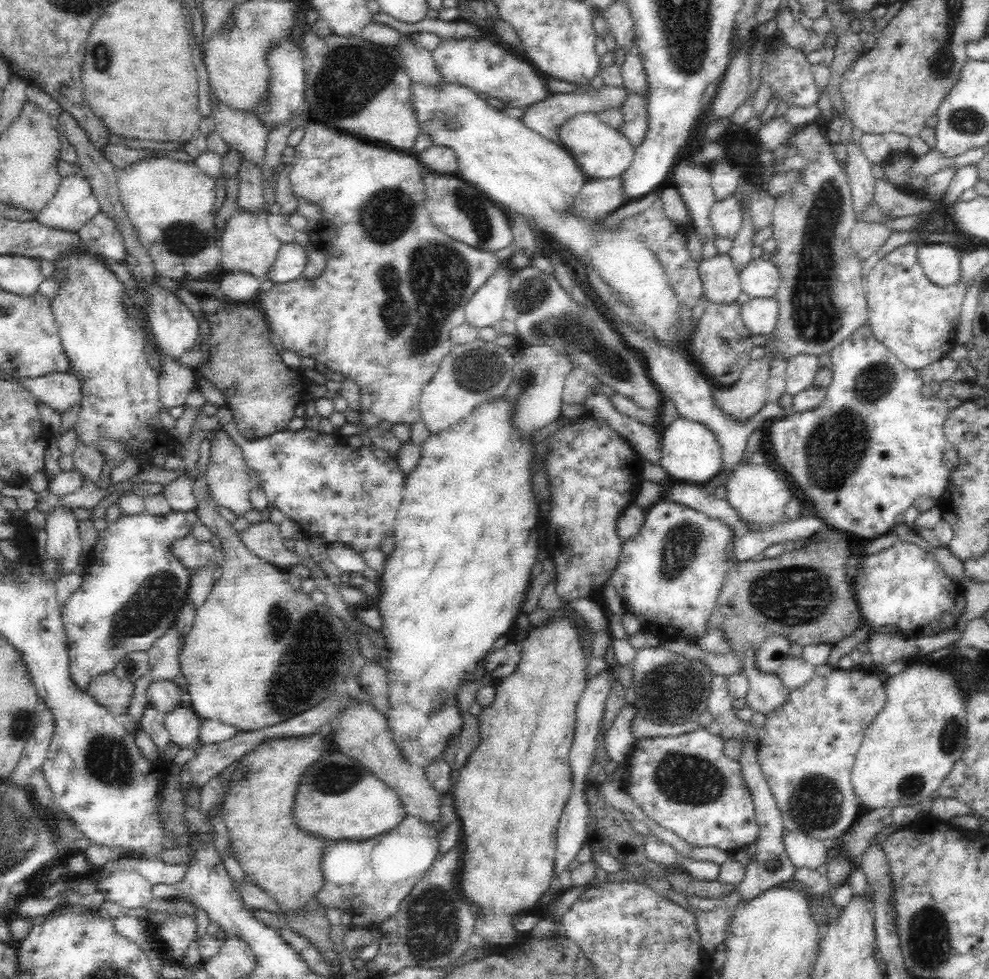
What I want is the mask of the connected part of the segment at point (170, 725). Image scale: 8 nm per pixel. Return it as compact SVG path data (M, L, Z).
M180 706L165 713L165 727L170 733L171 742L178 744L182 749L197 750L201 746L198 737L201 719L191 706Z

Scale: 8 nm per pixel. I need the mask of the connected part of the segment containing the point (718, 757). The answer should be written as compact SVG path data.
M703 726L678 736L642 738L636 741L634 750L629 754L625 766L630 774L622 781L634 802L664 828L672 830L694 847L716 846L729 852L755 842L759 824L755 819L755 804L744 780L741 764L724 754L724 741Z

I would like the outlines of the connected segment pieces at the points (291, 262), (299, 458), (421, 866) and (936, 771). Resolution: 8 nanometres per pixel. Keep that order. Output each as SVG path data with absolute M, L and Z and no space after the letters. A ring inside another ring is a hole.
M282 243L268 269L267 278L274 283L285 283L303 276L307 254L303 243Z
M220 407L218 413L215 415L219 423L222 425L223 430L230 434L230 439L234 442L243 452L243 460L249 469L252 469L258 473L256 484L264 489L265 495L267 496L267 501L271 508L276 508L281 510L284 516L291 518L296 521L302 529L305 536L310 536L313 534L319 535L326 540L329 545L334 542L342 542L352 549L358 551L362 554L366 549L380 549L383 539L387 536L393 536L394 532L394 518L396 518L396 510L400 506L400 500L402 500L402 490L404 490L404 481L406 481L406 475L400 471L400 466L398 465L397 457L390 456L386 451L377 448L373 445L362 446L358 450L352 450L348 447L347 437L341 436L338 433L326 434L322 433L314 428L309 430L308 428L302 428L298 432L292 432L292 430L282 430L280 432L274 432L269 436L264 436L264 438L258 439L248 439L242 436L238 431L238 426L236 425L236 420L233 418L233 413L226 407Z
M406 814L398 826L368 840L327 841L321 862L324 878L317 895L318 905L340 909L347 922L366 928L395 917L406 895L439 857L437 833L430 823Z
M925 661L890 677L885 691L886 704L868 726L851 770L854 794L864 811L926 801L965 749L965 702L952 674Z

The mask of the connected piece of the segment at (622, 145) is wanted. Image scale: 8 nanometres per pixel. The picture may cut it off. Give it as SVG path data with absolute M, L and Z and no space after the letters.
M582 112L570 117L559 127L559 140L588 179L620 176L633 161L635 147L618 130L602 122L594 112Z

